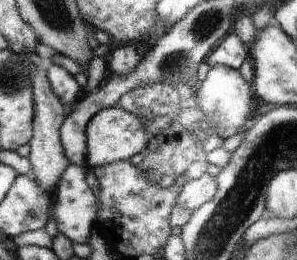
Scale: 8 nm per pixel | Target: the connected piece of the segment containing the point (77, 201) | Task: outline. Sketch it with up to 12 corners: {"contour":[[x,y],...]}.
{"contour":[[70,162],[55,195],[58,231],[88,244],[101,202]]}

